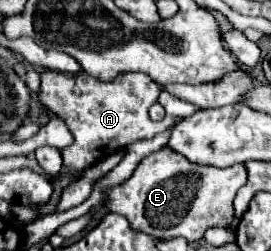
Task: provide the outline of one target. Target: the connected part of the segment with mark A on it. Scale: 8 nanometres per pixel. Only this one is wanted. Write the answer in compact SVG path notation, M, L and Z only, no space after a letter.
M42 71L40 73L40 91L38 101L50 109L52 113L68 119L68 129L74 135L74 143L62 149L64 169L82 173L84 169L96 165L104 157L124 149L126 145L154 137L156 133L168 129L178 123L180 117L167 115L162 121L152 121L148 115L150 105L156 101L158 87L156 83L142 73L122 73L118 79L102 81L98 77L86 75L80 71L78 75L64 75L58 71Z

